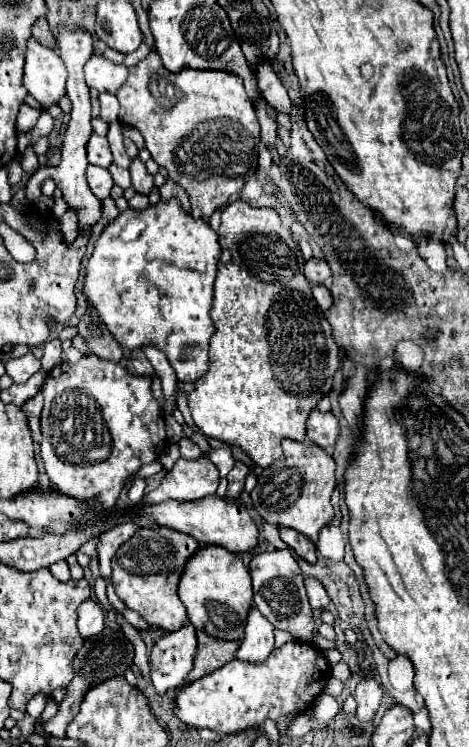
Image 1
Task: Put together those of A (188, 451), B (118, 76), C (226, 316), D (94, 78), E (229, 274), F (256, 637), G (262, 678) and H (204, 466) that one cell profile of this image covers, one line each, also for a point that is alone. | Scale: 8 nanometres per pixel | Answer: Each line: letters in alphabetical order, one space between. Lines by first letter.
A
B D
C E
F
G
H

